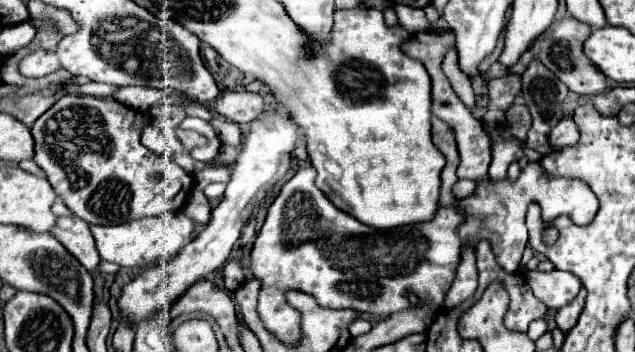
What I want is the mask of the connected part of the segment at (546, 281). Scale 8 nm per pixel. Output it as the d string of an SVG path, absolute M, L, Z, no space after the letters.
M528 271L528 285L549 309L559 309L572 302L580 291L580 279L568 271Z

